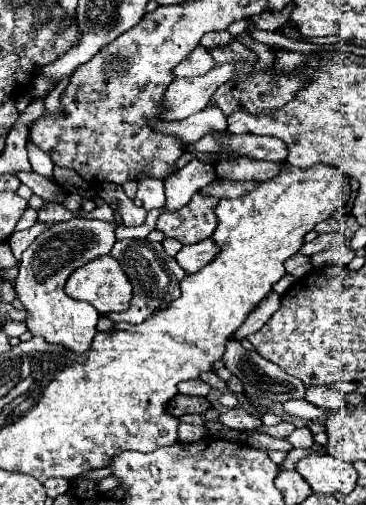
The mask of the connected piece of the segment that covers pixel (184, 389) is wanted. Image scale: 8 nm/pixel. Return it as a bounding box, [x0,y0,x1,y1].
[178,379,210,397]

